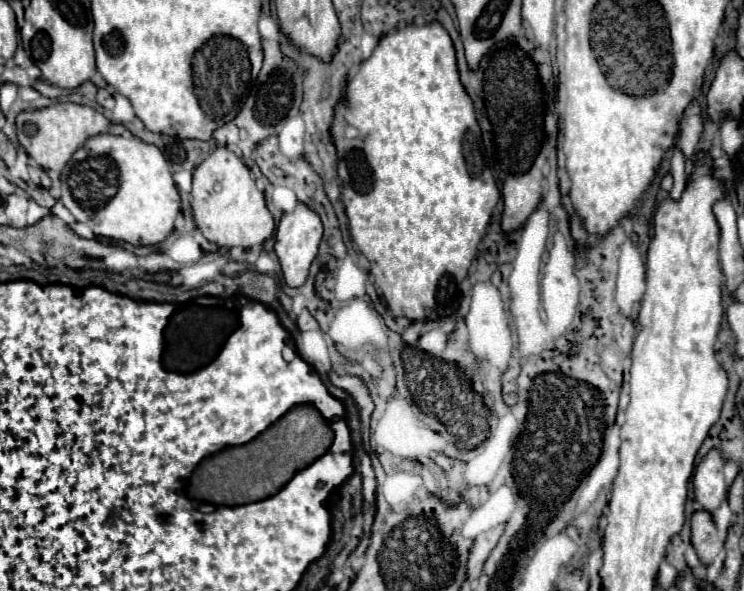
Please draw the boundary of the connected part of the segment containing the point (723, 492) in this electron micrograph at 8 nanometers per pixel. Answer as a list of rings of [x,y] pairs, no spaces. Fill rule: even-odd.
[[[711,450],[701,462],[699,466],[695,468],[695,474],[693,474],[693,488],[695,488],[695,502],[699,502],[701,510],[707,508],[707,512],[715,512],[721,502],[727,498],[727,486],[725,486],[725,480],[723,480],[723,464],[725,460],[721,458],[721,454],[717,450]]]

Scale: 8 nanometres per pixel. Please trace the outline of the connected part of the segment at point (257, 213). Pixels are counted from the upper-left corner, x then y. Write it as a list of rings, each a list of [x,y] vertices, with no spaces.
[[[217,148],[193,172],[193,218],[201,234],[219,248],[253,248],[273,236],[273,216],[257,190],[249,168],[227,148]]]

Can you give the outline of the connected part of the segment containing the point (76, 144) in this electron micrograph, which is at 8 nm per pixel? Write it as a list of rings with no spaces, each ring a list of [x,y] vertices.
[[[59,102],[49,108],[21,112],[17,116],[17,138],[27,154],[37,160],[45,170],[63,170],[71,156],[91,138],[99,134],[125,136],[127,128],[121,124],[111,124],[103,114],[95,112],[91,106],[79,106],[73,102]]]

